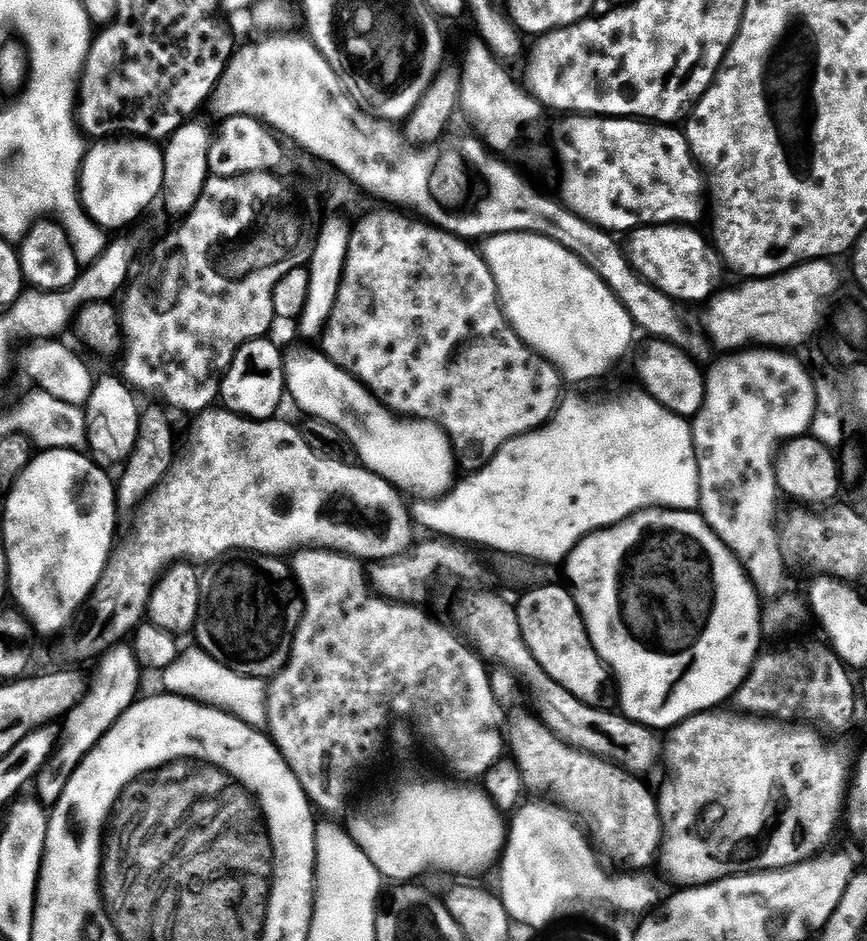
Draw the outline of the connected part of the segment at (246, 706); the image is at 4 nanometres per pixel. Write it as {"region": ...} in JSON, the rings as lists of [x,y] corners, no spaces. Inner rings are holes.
{"region":[[[185,647],[179,658],[170,662],[158,676],[158,684],[169,696],[185,696],[187,700],[196,700],[200,704],[211,704],[221,708],[251,728],[261,730],[268,727],[268,684],[246,674],[238,674],[234,668],[227,668],[200,647]]]}

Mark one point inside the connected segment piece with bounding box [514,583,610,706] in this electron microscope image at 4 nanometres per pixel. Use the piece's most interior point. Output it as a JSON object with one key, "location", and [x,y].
{"location":[553,628]}

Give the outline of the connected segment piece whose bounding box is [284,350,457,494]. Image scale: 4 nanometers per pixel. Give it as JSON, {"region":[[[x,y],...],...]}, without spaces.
{"region":[[[316,350],[316,352],[300,352],[297,354],[297,356],[289,355],[284,361],[284,382],[286,385],[286,392],[290,397],[290,400],[293,400],[293,402],[296,403],[302,411],[304,411],[304,414],[307,414],[308,416],[317,416],[319,420],[326,420],[331,424],[338,426],[340,431],[344,433],[345,441],[347,441],[347,443],[350,445],[350,448],[353,448],[353,450],[360,455],[360,458],[358,458],[359,463],[365,468],[368,468],[370,471],[377,472],[382,478],[388,480],[392,485],[395,485],[396,488],[400,490],[413,488],[413,490],[416,492],[436,492],[432,494],[442,494],[449,488],[453,487],[454,479],[452,480],[452,475],[454,475],[456,472],[457,457],[454,455],[454,449],[451,441],[448,439],[448,436],[445,435],[445,433],[441,431],[439,427],[430,422],[415,418],[397,418],[395,415],[393,415],[393,413],[389,412],[388,409],[385,408],[384,405],[381,404],[380,401],[377,400],[376,397],[373,396],[372,393],[369,392],[368,389],[356,379],[356,377],[341,370],[336,363],[324,355],[323,351]]]}

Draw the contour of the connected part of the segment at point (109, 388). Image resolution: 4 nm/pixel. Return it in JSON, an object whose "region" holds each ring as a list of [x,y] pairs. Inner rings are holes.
{"region":[[[104,376],[91,385],[86,399],[86,448],[93,462],[105,470],[127,464],[138,440],[142,404],[136,401],[137,393],[125,381],[124,384],[116,376]]]}

